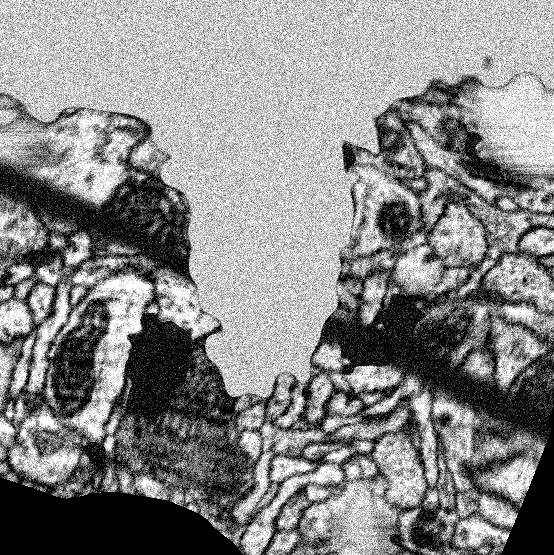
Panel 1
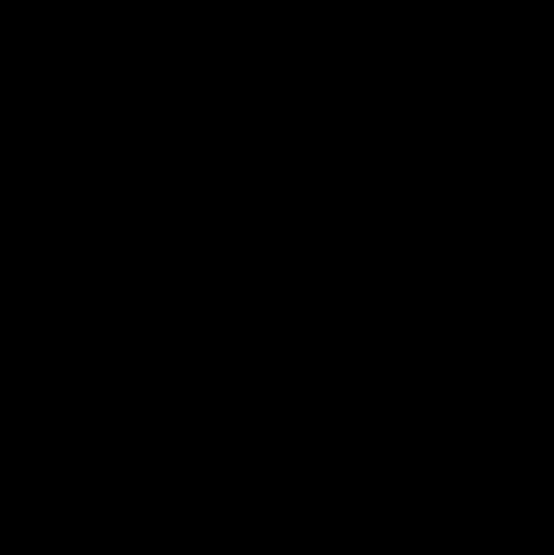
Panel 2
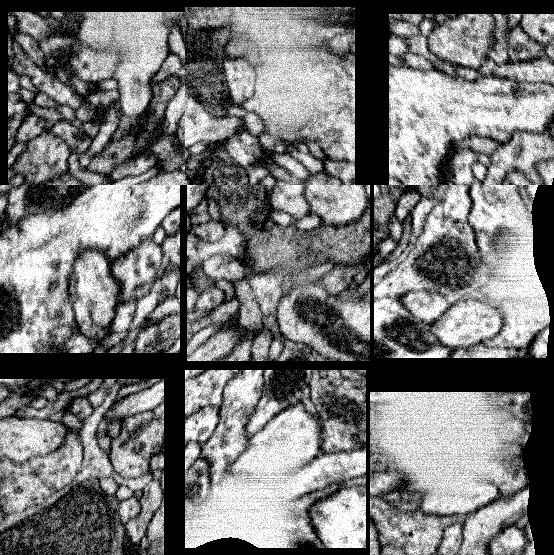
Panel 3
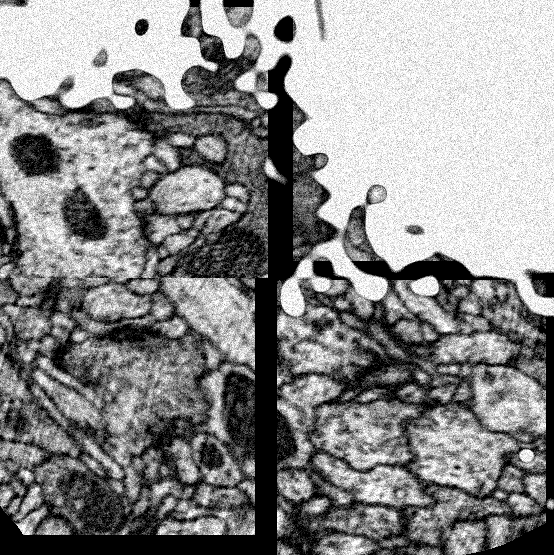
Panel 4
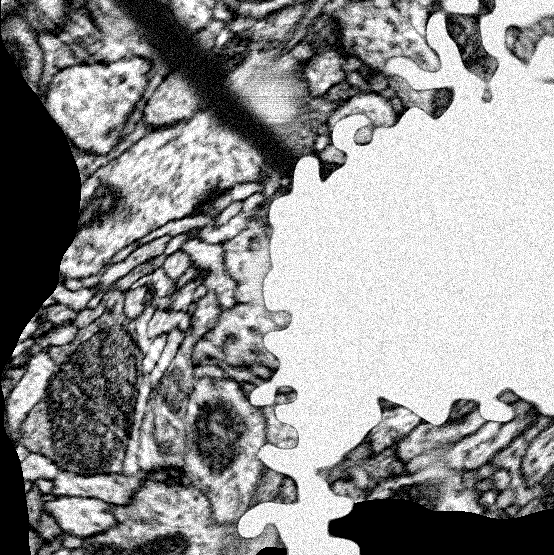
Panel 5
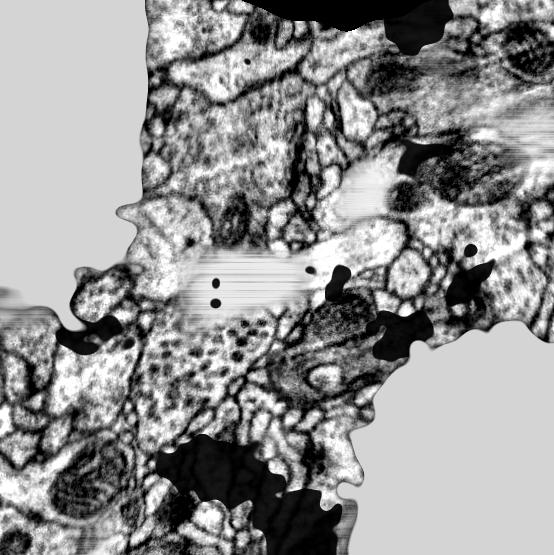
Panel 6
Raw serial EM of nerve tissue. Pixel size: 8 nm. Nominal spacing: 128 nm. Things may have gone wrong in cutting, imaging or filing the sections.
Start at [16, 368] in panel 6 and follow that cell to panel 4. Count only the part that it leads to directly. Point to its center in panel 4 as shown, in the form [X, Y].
[465, 540]

